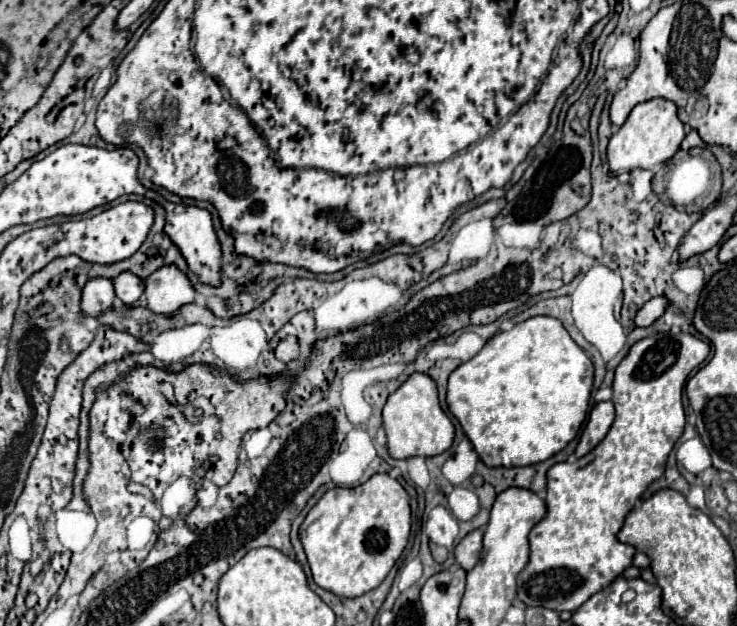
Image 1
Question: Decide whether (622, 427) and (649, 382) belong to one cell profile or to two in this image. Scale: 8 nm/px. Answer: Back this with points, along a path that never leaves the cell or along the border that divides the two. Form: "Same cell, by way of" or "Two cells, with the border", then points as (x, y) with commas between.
Same cell, by way of (631, 403)

